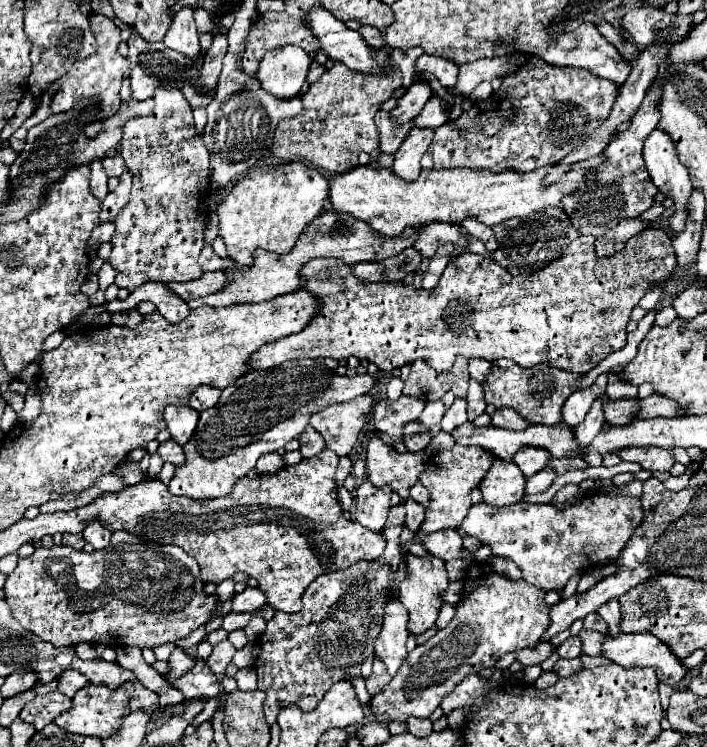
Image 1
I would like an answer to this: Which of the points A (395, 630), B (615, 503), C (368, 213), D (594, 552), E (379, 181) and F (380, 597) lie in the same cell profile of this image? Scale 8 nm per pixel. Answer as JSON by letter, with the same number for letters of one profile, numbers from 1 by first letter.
{"A":1,"B":2,"C":3,"D":2,"E":3,"F":4}

